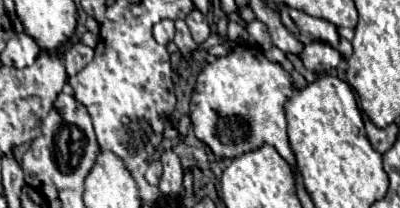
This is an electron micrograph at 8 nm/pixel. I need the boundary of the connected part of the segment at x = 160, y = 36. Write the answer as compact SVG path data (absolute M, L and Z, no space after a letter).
M162 19L160 23L154 25L154 39L160 43L160 45L166 45L168 41L174 39L174 21L170 19Z

